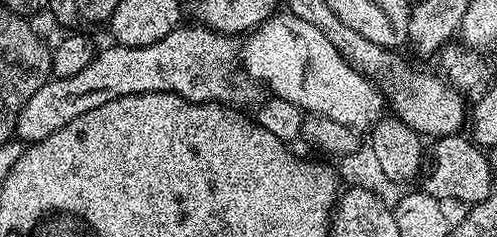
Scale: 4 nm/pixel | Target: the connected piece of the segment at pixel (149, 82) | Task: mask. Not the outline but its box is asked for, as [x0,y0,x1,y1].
[16,23,259,143]

